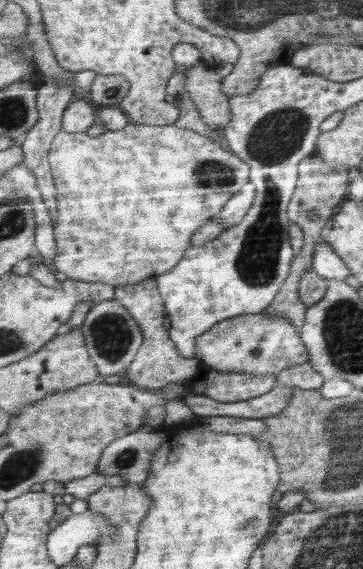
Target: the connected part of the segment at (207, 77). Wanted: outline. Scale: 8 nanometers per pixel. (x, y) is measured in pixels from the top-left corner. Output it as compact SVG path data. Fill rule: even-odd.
M197 64L187 69L187 87L196 105L201 106L201 118L209 128L208 140L224 144L225 124L231 122L229 95L221 93L221 80L215 67Z

